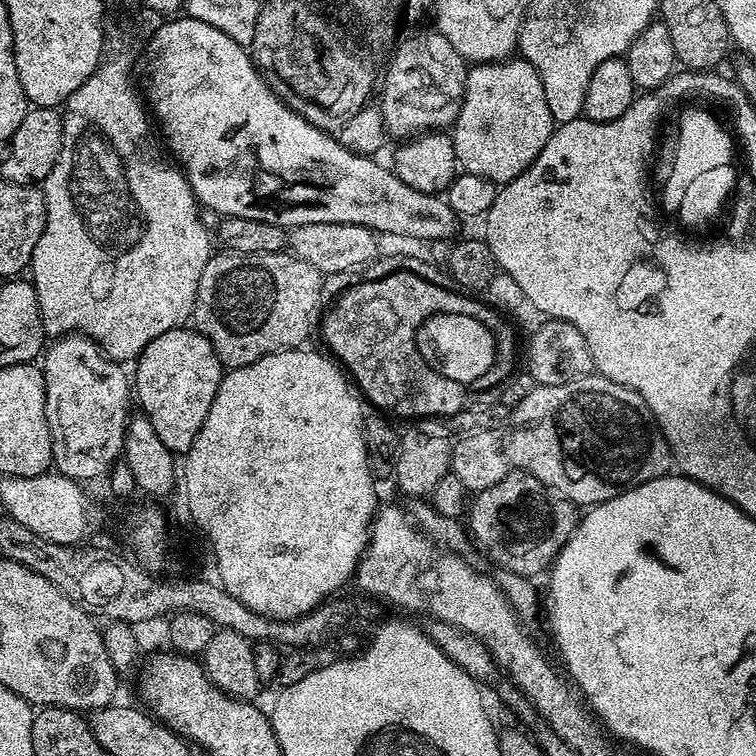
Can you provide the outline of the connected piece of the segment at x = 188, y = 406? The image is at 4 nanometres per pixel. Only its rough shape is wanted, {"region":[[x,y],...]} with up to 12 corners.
{"region":[[201,332],[158,334],[134,367],[139,411],[188,453],[222,365]]}

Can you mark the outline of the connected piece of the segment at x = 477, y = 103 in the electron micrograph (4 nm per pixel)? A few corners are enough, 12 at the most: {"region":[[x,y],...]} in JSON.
{"region":[[528,60],[469,67],[450,135],[463,171],[503,186],[553,127]]}

